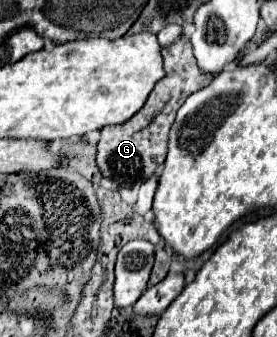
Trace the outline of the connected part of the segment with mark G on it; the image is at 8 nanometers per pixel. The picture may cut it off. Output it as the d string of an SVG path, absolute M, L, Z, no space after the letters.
M181 34L179 42L173 42L163 48L165 60L165 78L159 80L149 94L145 106L125 124L107 126L101 130L99 150L97 150L97 166L101 174L111 180L117 188L131 188L137 182L143 182L165 162L165 150L169 142L169 130L175 122L175 114L181 108L181 102L189 98L189 94L209 86L213 74L201 74L197 70L197 62L193 58L191 42L185 34Z

